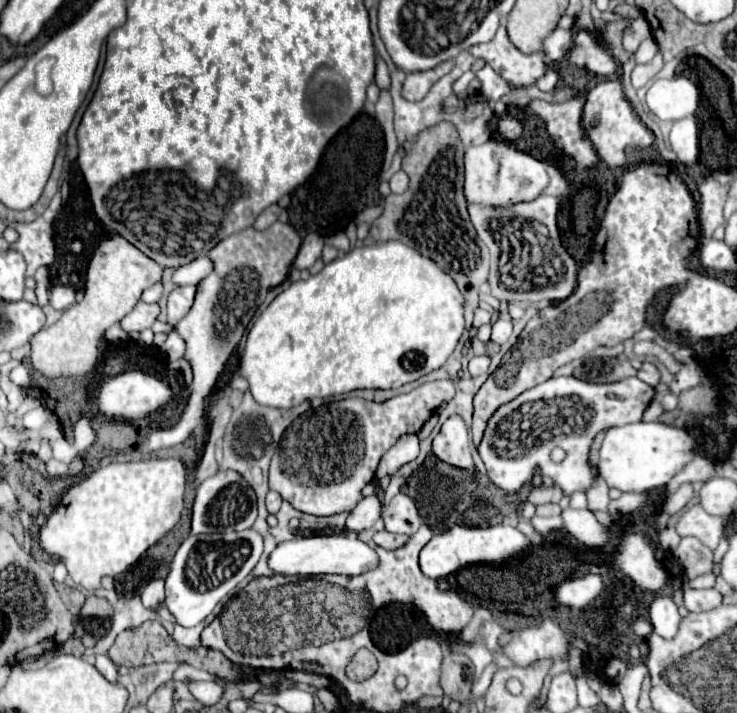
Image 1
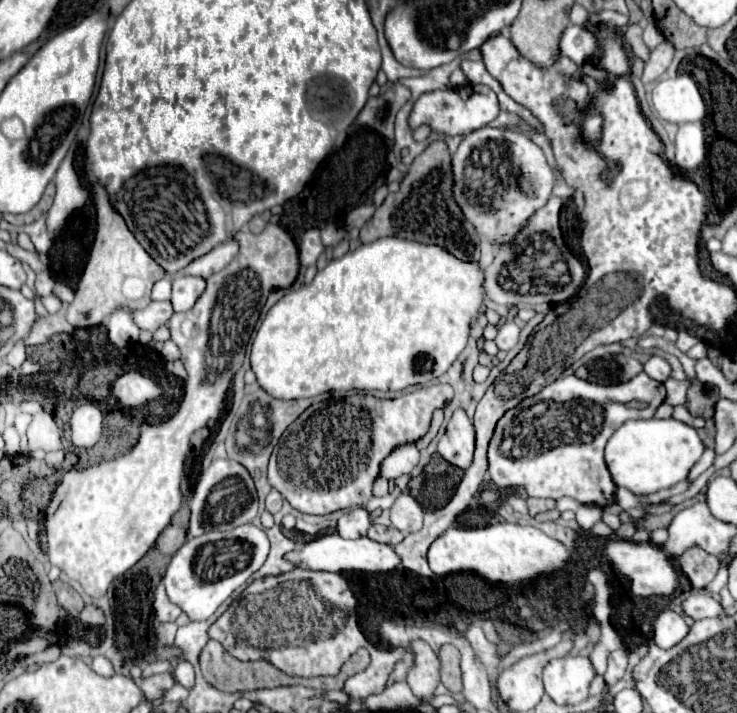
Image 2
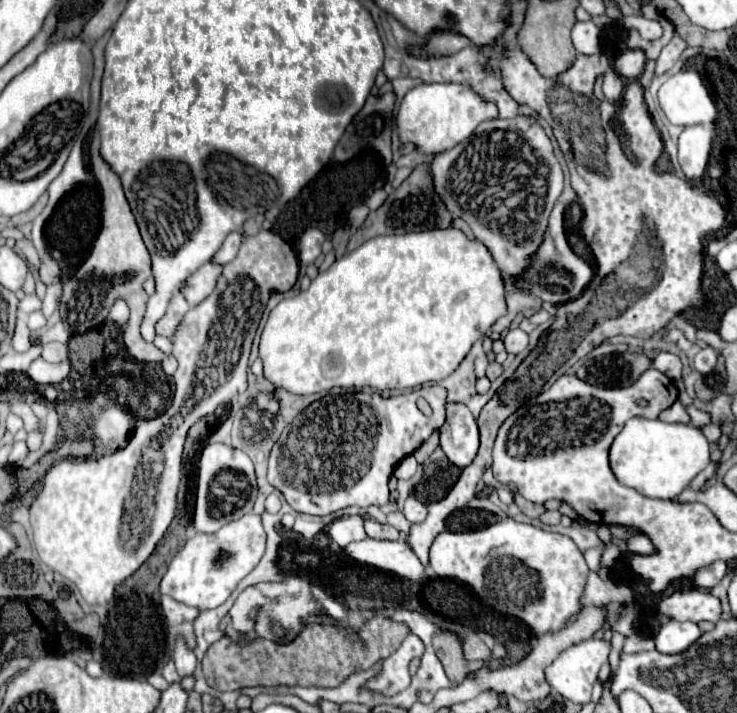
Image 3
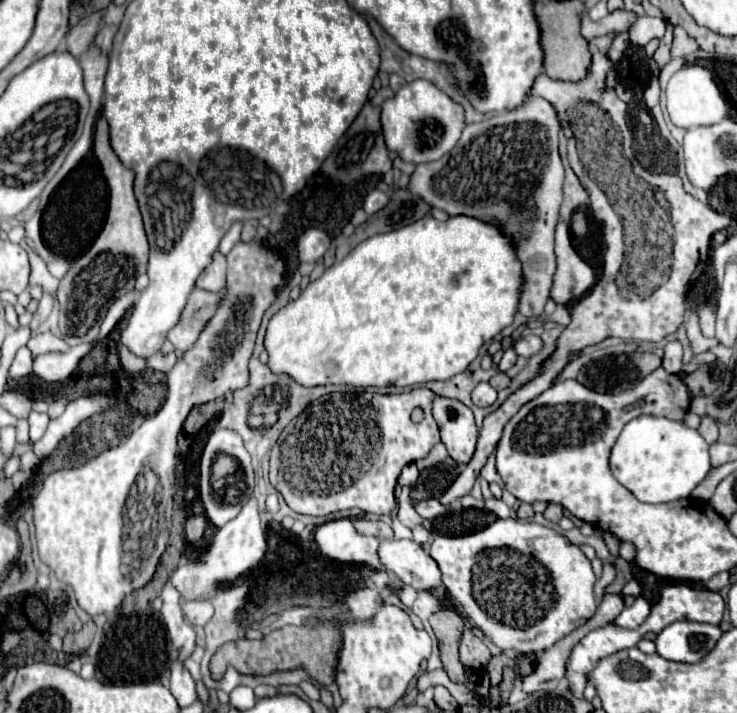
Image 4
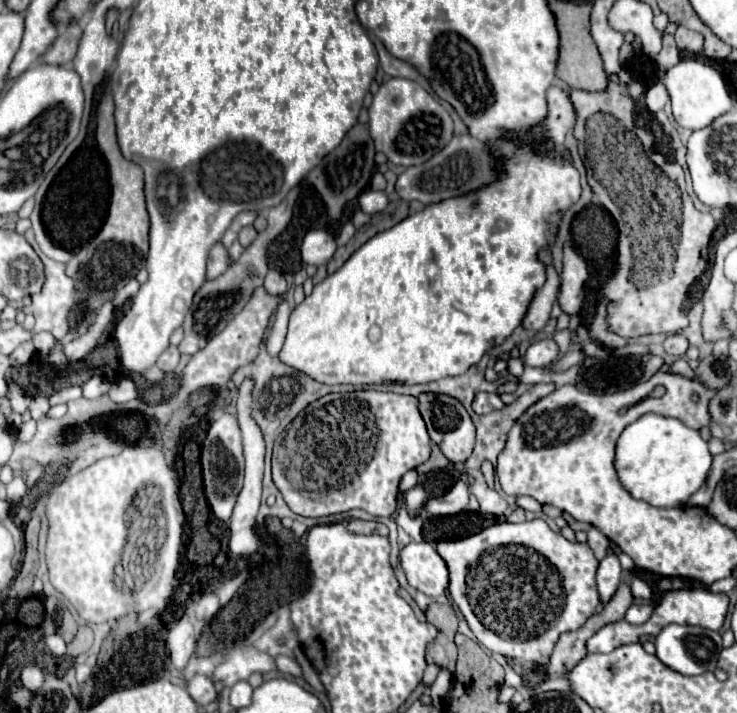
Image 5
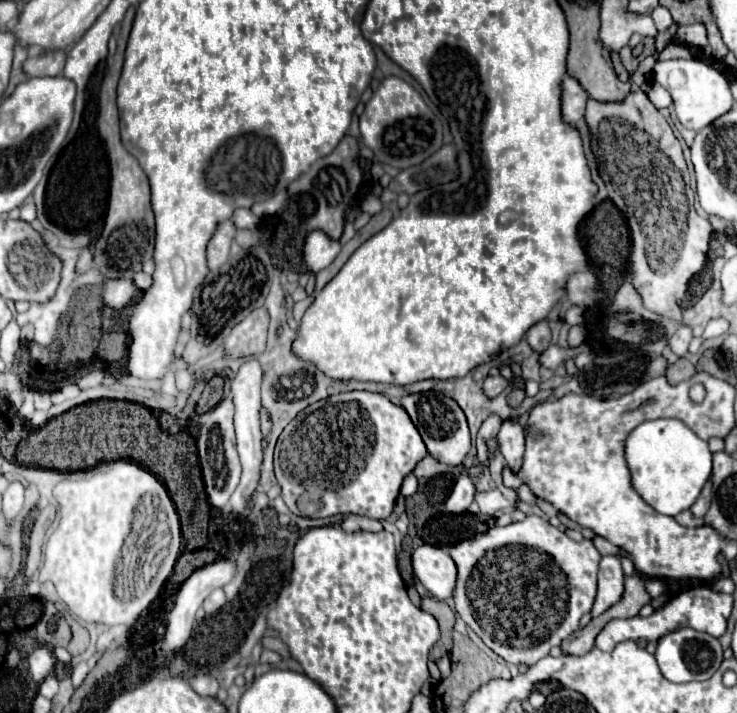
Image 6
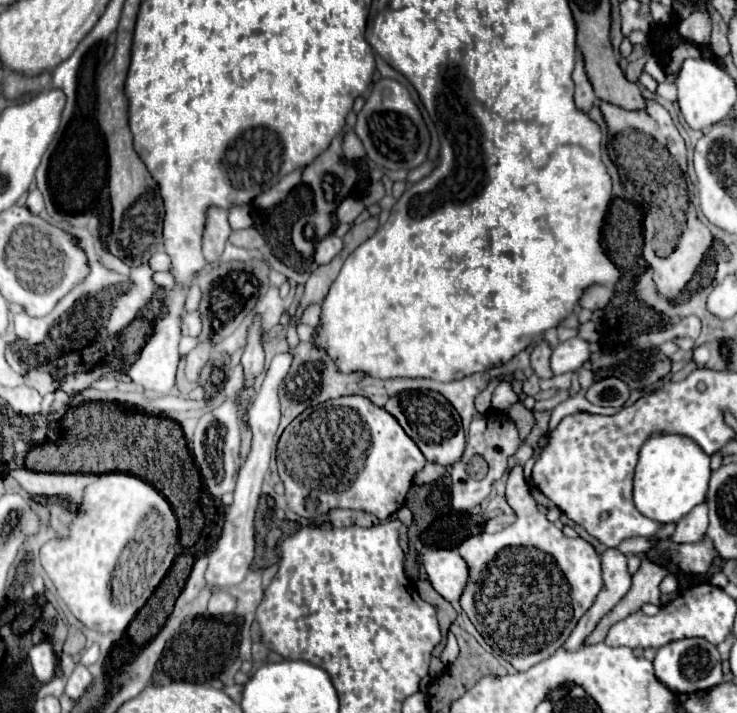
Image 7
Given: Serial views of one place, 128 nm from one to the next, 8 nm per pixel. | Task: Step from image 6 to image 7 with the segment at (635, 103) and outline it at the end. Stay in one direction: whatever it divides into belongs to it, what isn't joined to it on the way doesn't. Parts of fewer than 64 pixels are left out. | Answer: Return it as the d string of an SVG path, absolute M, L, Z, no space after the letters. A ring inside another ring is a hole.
M646 100L642 110L624 110L620 106L602 102L600 104L604 122L612 136L624 130L640 130L652 136L658 144L662 144L668 152L672 162L676 162L683 174L687 176L687 150L680 132L674 128L668 112L654 100Z

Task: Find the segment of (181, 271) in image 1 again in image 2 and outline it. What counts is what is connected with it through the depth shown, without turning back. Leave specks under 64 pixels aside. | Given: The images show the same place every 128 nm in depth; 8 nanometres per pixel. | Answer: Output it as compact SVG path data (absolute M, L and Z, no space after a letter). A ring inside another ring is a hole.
M228 240L220 246L216 246L214 250L210 250L208 254L192 260L184 270L182 274L188 274L188 276L198 276L198 278L208 278L212 276L214 272L220 272L220 268L226 268L230 264L230 260L236 256L238 252L238 244L236 240Z

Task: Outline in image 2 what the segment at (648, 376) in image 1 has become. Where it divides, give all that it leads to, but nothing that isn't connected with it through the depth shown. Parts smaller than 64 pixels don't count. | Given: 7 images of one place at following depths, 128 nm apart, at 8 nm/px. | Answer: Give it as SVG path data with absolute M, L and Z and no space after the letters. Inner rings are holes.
M652 356L652 358L644 364L644 372L646 372L652 380L656 380L656 382L664 382L664 380L670 376L672 368L670 368L670 364L668 364L664 358Z

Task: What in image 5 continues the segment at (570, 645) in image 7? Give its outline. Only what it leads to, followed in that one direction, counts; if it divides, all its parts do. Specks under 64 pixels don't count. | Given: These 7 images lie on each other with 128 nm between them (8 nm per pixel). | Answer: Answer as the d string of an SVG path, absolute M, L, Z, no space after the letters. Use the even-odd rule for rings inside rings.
M616 554L606 556L606 558L600 562L598 574L596 574L598 592L600 592L600 598L602 598L604 604L614 596L614 592L616 592L616 588L618 588L618 584L620 584L620 576L622 576L622 568L620 568L618 556L616 556Z

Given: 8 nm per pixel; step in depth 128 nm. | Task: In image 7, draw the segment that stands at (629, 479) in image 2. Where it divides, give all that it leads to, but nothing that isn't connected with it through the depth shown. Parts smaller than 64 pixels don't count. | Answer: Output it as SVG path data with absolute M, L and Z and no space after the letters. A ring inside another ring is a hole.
M652 434L638 452L638 466L634 476L636 508L662 524L678 522L694 506L704 502L710 478L710 456L688 436L682 434Z

